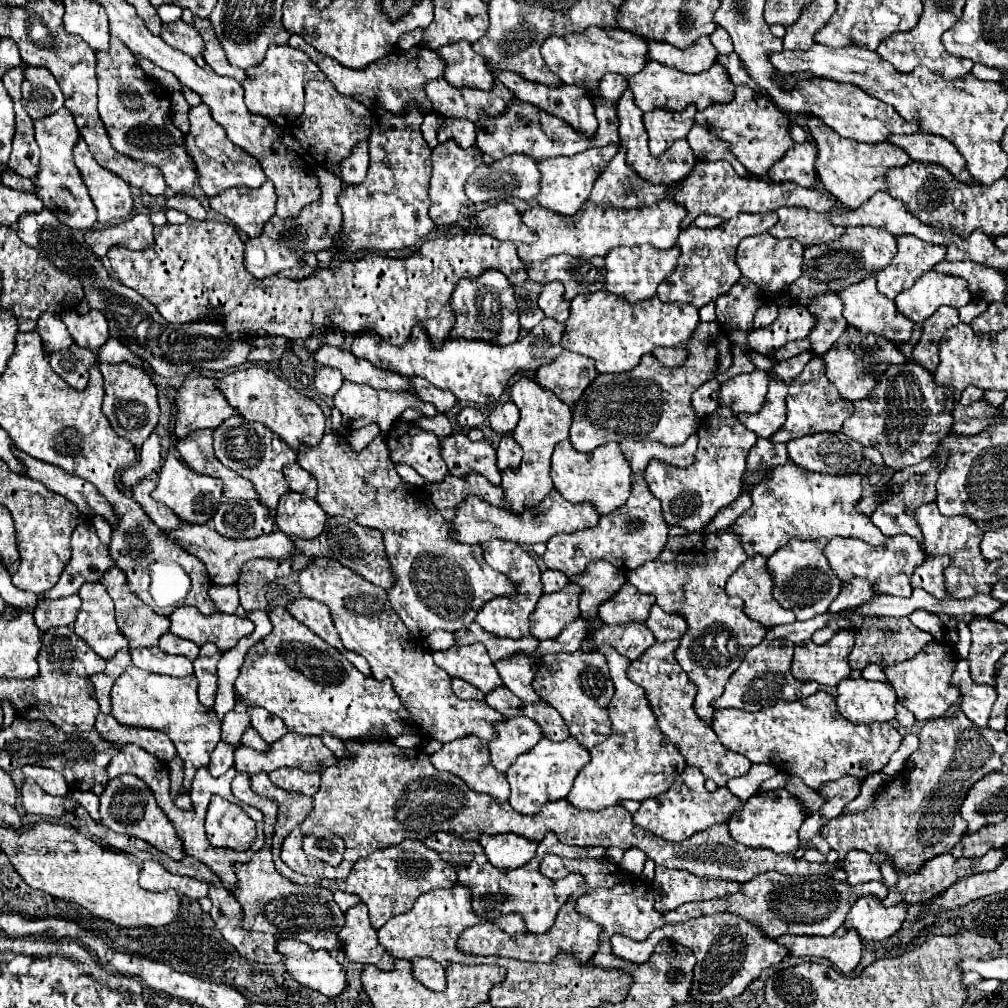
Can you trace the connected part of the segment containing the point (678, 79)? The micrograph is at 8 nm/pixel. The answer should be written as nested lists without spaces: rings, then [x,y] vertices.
[[[650,61],[640,73],[628,79],[628,87],[634,93],[634,101],[642,111],[652,111],[656,107],[682,111],[686,109],[686,105],[696,105],[698,111],[704,111],[714,103],[730,103],[734,99],[734,83],[730,81],[728,71],[718,61],[702,73],[684,73],[664,63]]]

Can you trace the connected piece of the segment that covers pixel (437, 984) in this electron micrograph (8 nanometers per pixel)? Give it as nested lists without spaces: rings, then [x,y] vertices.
[[[415,957],[411,959],[412,971],[425,987],[434,991],[443,991],[446,988],[445,969],[430,958]]]

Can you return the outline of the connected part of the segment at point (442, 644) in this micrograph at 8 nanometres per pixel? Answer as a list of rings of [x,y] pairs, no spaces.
[[[434,631],[426,639],[426,645],[432,651],[440,651],[440,649],[448,649],[448,647],[456,645],[456,639],[454,639],[454,633],[450,633],[450,631]]]

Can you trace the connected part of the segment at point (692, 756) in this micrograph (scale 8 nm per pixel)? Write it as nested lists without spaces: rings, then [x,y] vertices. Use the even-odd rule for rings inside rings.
[[[676,639],[668,641],[668,643],[654,643],[644,655],[640,655],[640,659],[634,659],[630,663],[628,679],[634,681],[636,685],[644,687],[646,697],[648,697],[650,705],[654,707],[652,711],[658,719],[662,733],[668,735],[668,739],[672,743],[676,743],[676,747],[684,755],[686,763],[700,767],[700,771],[704,773],[706,779],[712,779],[718,787],[722,787],[722,785],[726,785],[726,781],[730,777],[748,773],[752,767],[752,761],[744,755],[736,755],[736,753],[728,751],[720,743],[720,739],[716,739],[716,733],[712,731],[712,727],[696,715],[696,711],[694,711],[696,685],[688,679],[688,675],[684,673],[684,669],[678,665],[678,661],[674,657],[678,643],[680,641],[676,641]]]

